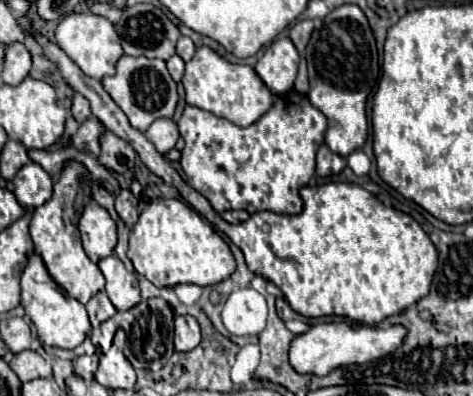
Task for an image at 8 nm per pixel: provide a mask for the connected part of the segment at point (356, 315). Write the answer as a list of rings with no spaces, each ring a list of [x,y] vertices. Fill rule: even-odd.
[[[33,29],[31,37],[41,45],[45,57],[59,67],[63,79],[89,101],[93,115],[117,137],[129,141],[151,173],[159,175],[169,185],[173,183],[187,203],[211,221],[215,229],[225,233],[243,251],[247,267],[255,275],[273,281],[283,291],[291,309],[299,315],[339,315],[365,325],[375,325],[401,313],[429,293],[431,279],[437,269],[437,249],[413,217],[385,207],[375,195],[355,183],[323,183],[301,189],[303,211],[299,215],[259,211],[243,223],[229,225],[211,209],[203,195],[175,173],[169,161],[155,151],[145,135],[129,125],[125,113],[115,105],[97,79],[87,77],[39,31]]]

